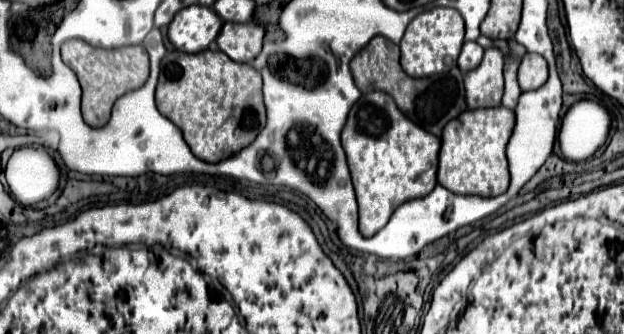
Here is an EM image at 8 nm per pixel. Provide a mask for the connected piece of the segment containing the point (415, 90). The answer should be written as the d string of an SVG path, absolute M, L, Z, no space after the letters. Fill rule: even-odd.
M375 37L369 41L367 47L363 47L351 61L351 73L355 79L355 85L361 93L369 91L383 91L393 97L397 107L419 127L433 135L441 135L443 127L461 115L465 107L465 89L463 89L463 75L455 67L447 75L433 75L433 77L423 77L423 79L413 79L409 77L401 65L399 65L399 47L391 43L385 37ZM449 79L449 85L447 85Z

